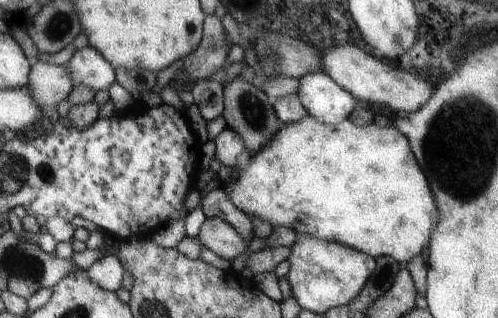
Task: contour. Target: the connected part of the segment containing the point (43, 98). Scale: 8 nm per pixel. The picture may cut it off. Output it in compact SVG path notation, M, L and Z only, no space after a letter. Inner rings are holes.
M38 61L28 74L26 86L37 107L52 110L59 101L67 98L74 85L64 65Z

